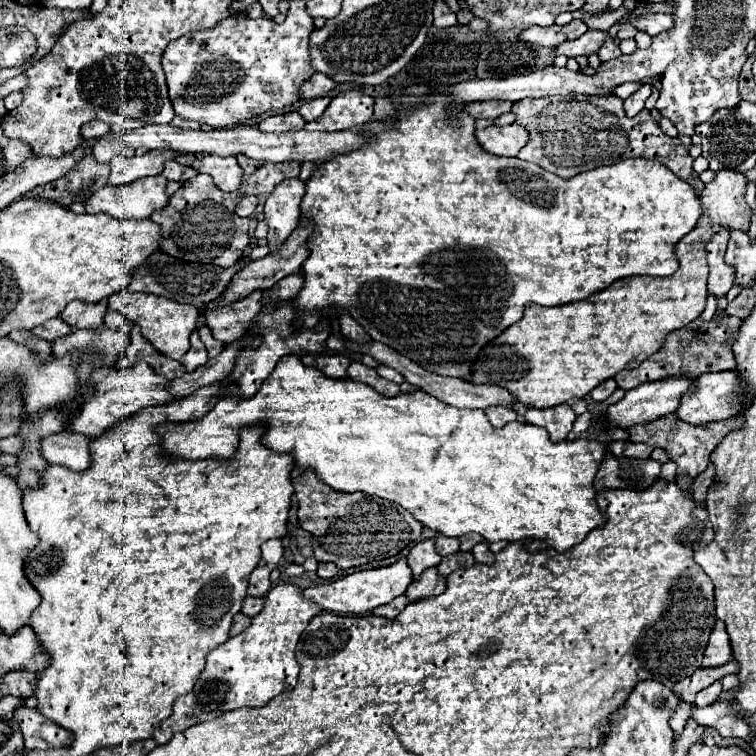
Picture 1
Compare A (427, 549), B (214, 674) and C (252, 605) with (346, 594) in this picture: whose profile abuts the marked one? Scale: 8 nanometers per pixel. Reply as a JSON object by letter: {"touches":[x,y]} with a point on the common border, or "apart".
{"A":{"touches":[410,568]},"B":{"touches":[311,600]},"C":"apart"}

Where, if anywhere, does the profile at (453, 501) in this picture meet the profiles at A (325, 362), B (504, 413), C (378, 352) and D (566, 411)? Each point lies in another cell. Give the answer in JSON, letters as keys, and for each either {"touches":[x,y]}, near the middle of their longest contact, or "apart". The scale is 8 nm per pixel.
{"A":{"touches":[321,372]},"B":{"touches":[492,424]},"C":{"touches":[448,403]},"D":{"touches":[546,431]}}

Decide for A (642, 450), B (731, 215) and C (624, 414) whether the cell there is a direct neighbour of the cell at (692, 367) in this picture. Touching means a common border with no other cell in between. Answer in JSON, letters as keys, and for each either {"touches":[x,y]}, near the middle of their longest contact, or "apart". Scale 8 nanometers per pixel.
{"A":"apart","B":{"touches":[656,351]},"C":{"touches":[662,380]}}

